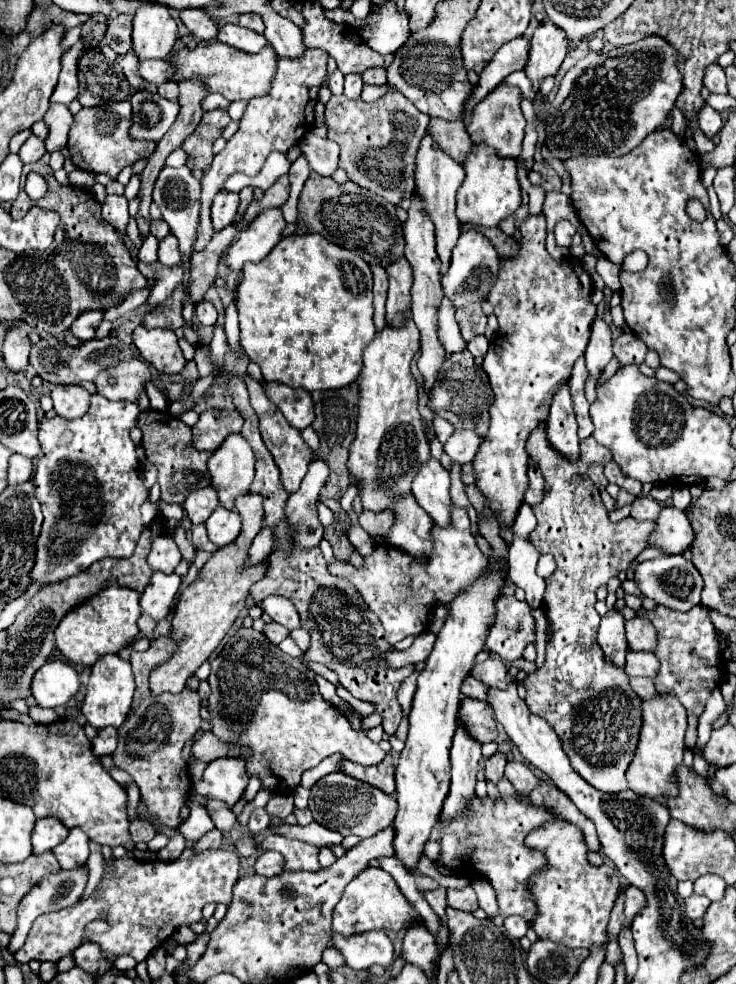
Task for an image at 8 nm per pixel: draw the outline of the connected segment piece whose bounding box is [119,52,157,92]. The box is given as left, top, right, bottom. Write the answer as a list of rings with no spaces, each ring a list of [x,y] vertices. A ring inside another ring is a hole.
[[[133,52],[125,54],[125,56],[119,56],[119,64],[121,64],[121,70],[125,72],[127,80],[131,86],[135,88],[141,88],[141,90],[149,90],[149,92],[157,92],[157,86],[153,82],[147,82],[145,78],[139,76],[139,60],[137,56],[133,56]]]

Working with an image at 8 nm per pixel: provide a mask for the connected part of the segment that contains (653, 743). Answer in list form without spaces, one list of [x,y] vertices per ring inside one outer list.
[[[657,694],[653,700],[643,702],[643,726],[641,738],[635,752],[633,762],[627,770],[627,784],[637,796],[649,796],[653,800],[669,800],[677,796],[677,766],[683,764],[685,752],[685,730],[687,730],[687,714],[679,700],[667,694]]]

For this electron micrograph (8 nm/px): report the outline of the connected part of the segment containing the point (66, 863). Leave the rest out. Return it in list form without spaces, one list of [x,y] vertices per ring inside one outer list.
[[[71,828],[67,840],[53,848],[55,858],[63,870],[73,870],[87,862],[89,858],[89,838],[81,828]]]

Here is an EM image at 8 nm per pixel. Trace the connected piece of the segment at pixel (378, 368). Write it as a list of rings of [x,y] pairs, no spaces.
[[[411,318],[403,328],[395,330],[387,326],[363,350],[357,436],[351,444],[347,468],[359,490],[363,508],[371,512],[393,508],[397,496],[411,496],[413,476],[417,476],[421,464],[431,458],[429,442],[417,412],[417,382],[409,370],[417,350],[419,330]]]

